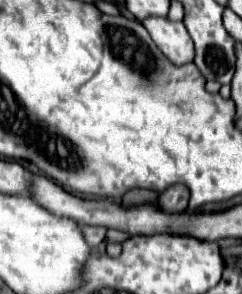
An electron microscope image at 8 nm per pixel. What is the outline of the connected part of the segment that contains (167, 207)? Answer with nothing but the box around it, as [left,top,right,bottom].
[158,184,188,214]

